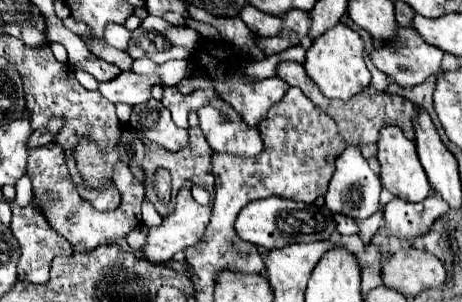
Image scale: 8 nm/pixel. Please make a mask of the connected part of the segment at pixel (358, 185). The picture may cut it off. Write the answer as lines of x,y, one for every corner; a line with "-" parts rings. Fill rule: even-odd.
347,145
343,155
337,159
337,171
329,183
327,193
325,193
327,207
333,213
343,213
353,219
367,219
379,207
379,191
381,191
379,175
371,171
367,159
361,155
359,149
353,149
353,145

